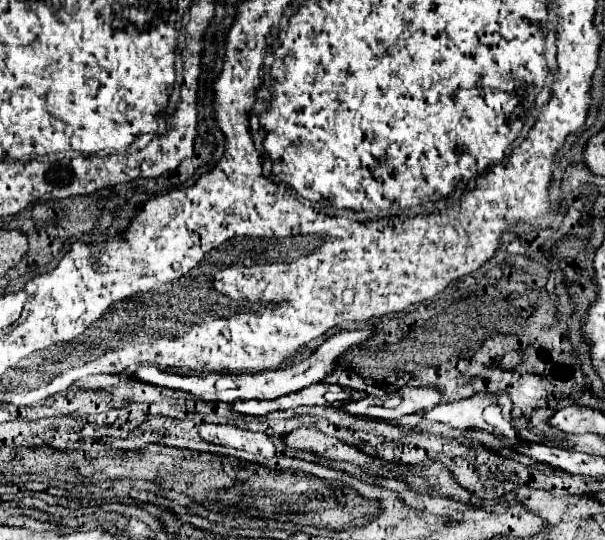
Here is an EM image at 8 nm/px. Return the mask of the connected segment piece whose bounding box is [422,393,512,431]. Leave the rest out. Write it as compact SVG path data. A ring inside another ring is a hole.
M478 393L478 395L472 395L470 399L444 403L444 405L438 405L438 407L430 409L430 411L424 411L422 419L430 421L430 423L444 423L444 425L448 425L452 429L462 429L462 431L474 429L474 431L478 431L482 411L488 405L498 405L502 409L504 419L510 421L512 403L510 403L508 393L504 393L500 397L486 397L484 393Z

